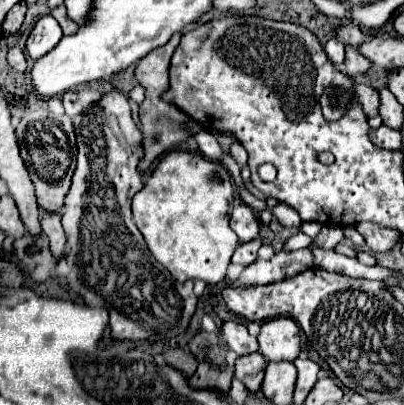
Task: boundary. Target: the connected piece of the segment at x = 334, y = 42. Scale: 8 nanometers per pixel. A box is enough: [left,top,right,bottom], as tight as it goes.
[324,38,344,66]

